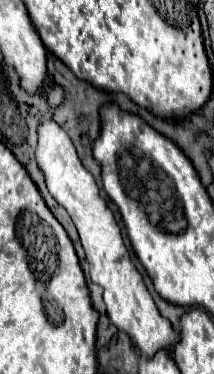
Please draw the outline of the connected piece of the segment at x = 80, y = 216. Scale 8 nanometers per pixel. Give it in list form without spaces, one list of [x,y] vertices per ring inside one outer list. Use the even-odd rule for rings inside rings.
[[[53,119],[41,123],[37,129],[37,135],[39,135],[39,145],[35,151],[37,165],[43,171],[51,197],[69,213],[69,217],[73,219],[79,231],[81,245],[85,249],[89,271],[91,271],[91,281],[101,285],[105,291],[103,299],[105,299],[107,315],[111,323],[117,329],[125,331],[133,339],[133,343],[139,347],[139,351],[147,357],[153,357],[159,349],[169,349],[171,345],[175,345],[177,333],[173,331],[169,321],[159,315],[139,271],[129,259],[129,253],[127,253],[127,247],[123,245],[123,237],[115,223],[115,217],[111,215],[105,201],[101,199],[99,187],[93,175],[81,165],[71,139]],[[119,251],[123,251],[121,259],[117,259]]]

